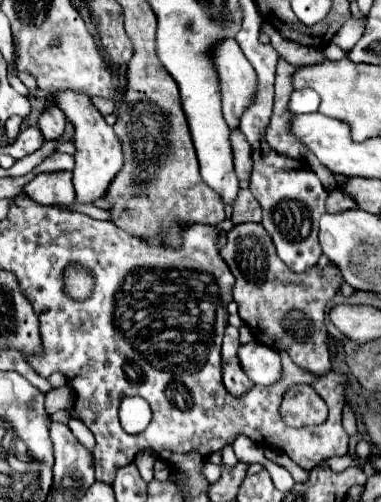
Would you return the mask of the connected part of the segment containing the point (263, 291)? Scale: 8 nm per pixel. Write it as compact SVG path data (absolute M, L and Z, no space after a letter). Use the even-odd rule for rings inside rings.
M243 223L233 227L227 233L227 245L221 249L223 261L235 275L235 287L233 287L233 299L239 305L239 317L243 323L251 329L257 343L263 343L277 351L287 351L295 365L315 373L323 375L331 367L331 353L327 345L327 327L325 327L325 305L335 297L335 293L341 289L343 277L339 275L339 269L329 263L327 267L309 267L303 273L291 271L275 251L275 245L261 223Z

